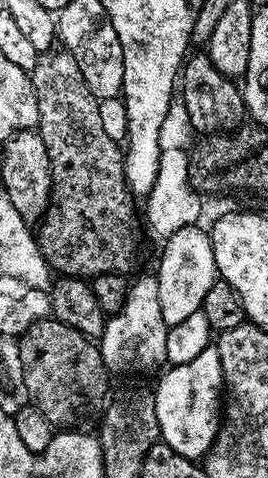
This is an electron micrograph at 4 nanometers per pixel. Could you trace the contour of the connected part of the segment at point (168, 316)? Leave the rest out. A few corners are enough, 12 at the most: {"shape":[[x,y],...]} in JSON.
{"shape":[[201,225],[165,239],[156,277],[167,328],[219,281]]}

